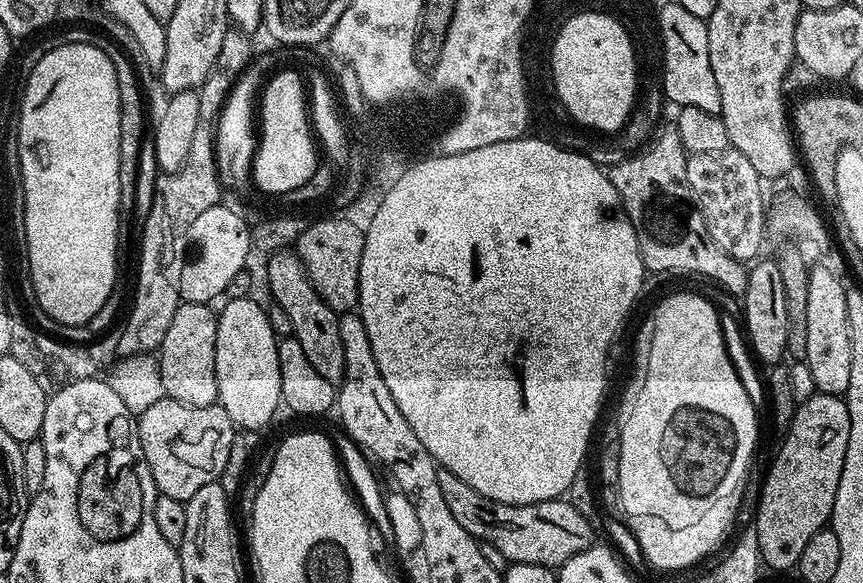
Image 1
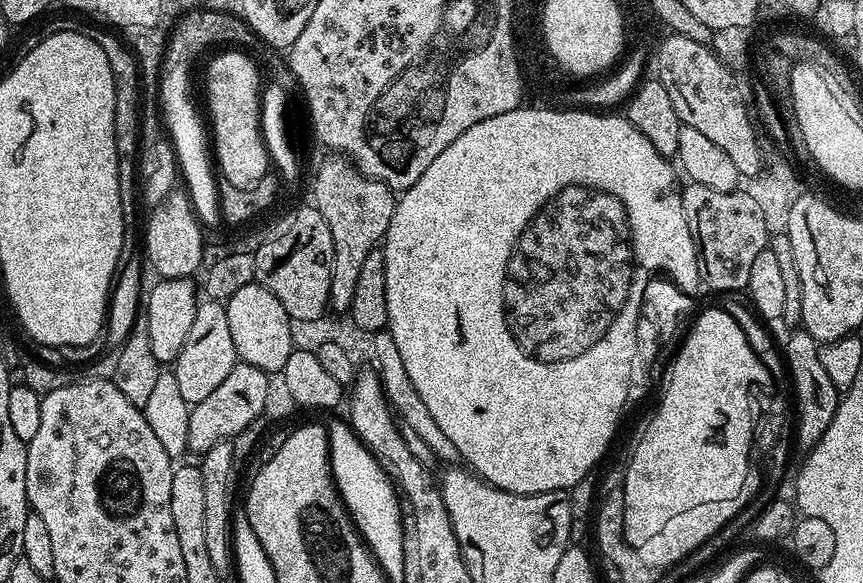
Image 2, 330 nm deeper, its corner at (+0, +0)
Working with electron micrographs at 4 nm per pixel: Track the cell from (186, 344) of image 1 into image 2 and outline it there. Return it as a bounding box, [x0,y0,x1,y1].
[174,299,238,406]

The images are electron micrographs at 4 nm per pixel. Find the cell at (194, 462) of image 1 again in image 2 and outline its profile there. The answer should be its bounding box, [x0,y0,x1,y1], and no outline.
[188,362,269,454]

